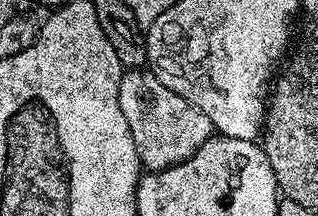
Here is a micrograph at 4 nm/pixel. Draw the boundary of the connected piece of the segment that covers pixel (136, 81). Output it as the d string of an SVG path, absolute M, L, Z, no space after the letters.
M147 68L125 72L120 78L118 101L122 115L126 115L126 123L130 123L130 135L134 135L134 147L145 170L181 165L213 136L214 130L208 116L198 111L194 103L182 99L182 95L174 95L174 91L170 91L170 87L163 85Z

